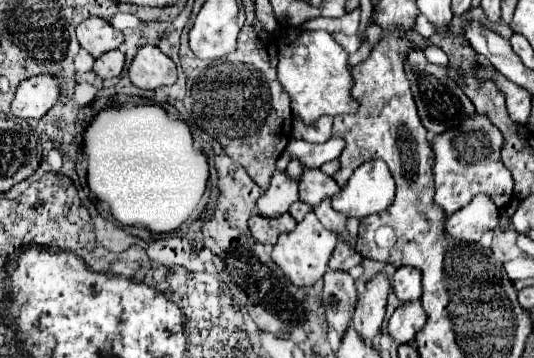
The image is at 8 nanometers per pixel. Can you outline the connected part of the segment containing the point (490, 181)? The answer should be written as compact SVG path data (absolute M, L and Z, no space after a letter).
M474 112L474 118L466 120L458 130L446 130L438 134L432 142L434 150L434 182L436 182L436 196L434 202L444 208L450 216L462 206L466 206L476 194L486 192L494 198L494 202L502 208L512 198L512 174L500 160L502 150L502 132L484 116Z

